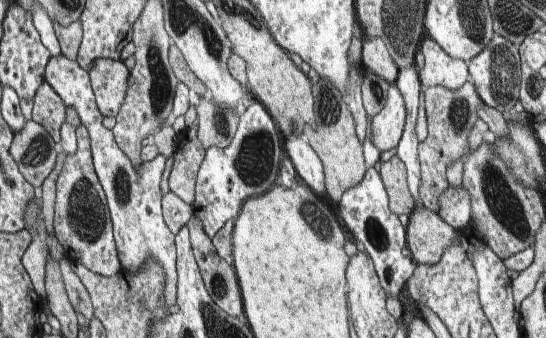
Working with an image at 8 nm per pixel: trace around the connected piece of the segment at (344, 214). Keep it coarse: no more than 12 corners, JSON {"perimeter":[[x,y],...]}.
{"perimeter":[[369,167],[338,202],[389,297],[417,263],[391,211],[380,173]]}

